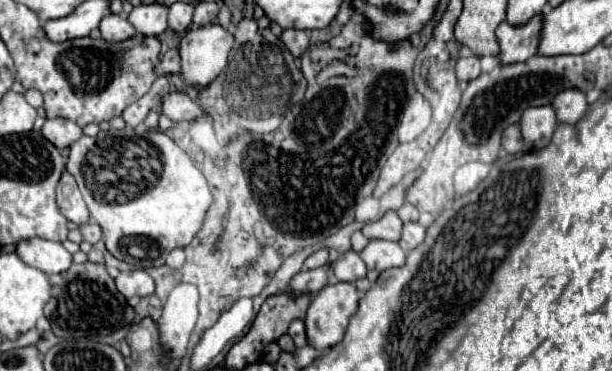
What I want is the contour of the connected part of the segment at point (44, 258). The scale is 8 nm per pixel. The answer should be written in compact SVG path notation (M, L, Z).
M40 237L20 241L18 243L18 257L24 263L44 271L46 275L64 273L72 265L72 255L64 249L62 243L46 241Z

